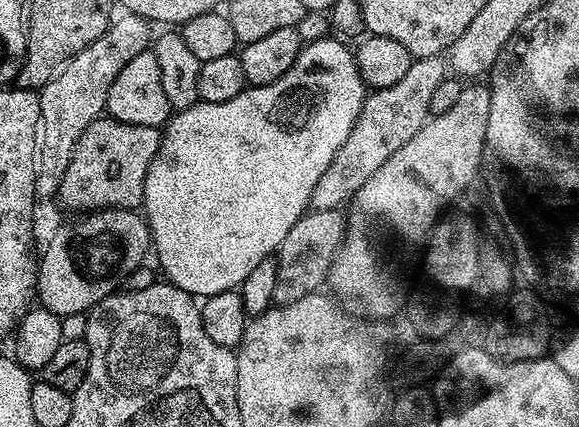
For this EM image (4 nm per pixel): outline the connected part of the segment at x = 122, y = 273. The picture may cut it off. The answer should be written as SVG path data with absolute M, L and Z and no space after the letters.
M95 208L71 218L74 219L64 223L51 236L50 243L47 244L46 251L43 254L41 252L38 263L37 301L44 309L59 316L89 312L100 300L115 293L129 279L130 274L147 261L146 253L149 255L152 250L150 224L137 209Z

